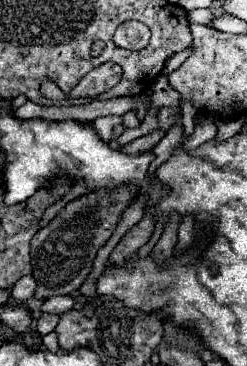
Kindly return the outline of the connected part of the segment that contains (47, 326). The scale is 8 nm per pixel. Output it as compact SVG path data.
M42 314L38 320L38 334L46 336L46 334L54 332L58 320L60 320L60 316L56 316L56 314Z

